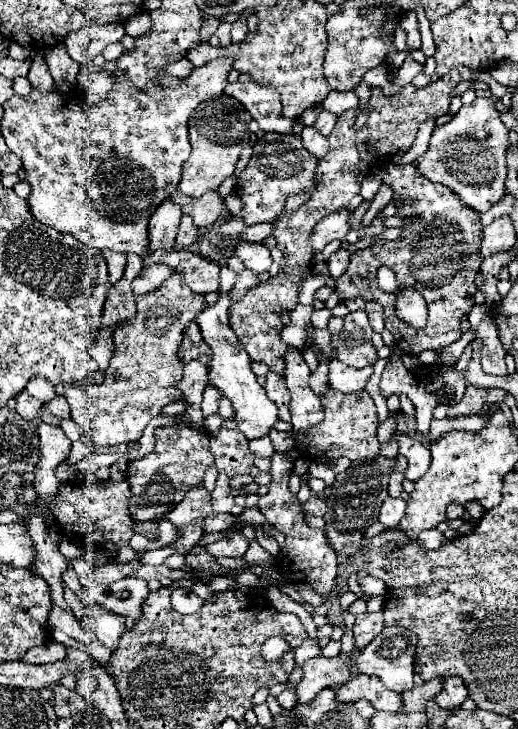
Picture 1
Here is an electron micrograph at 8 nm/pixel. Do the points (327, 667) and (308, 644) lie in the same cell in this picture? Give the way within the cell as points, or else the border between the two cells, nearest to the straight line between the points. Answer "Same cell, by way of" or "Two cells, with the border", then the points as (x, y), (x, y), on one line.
Two cells, with the border (300, 668), (306, 662), (308, 662), (308, 660), (315, 658), (316, 656), (318, 656), (318, 654), (321, 653)

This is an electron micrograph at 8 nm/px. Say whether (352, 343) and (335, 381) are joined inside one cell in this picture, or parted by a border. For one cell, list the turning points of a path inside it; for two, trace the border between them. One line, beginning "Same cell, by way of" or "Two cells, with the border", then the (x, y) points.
Two cells, with the border (336, 358), (340, 362), (346, 364), (346, 366), (350, 366), (350, 368), (355, 369), (362, 369), (367, 367), (367, 365), (373, 365)

